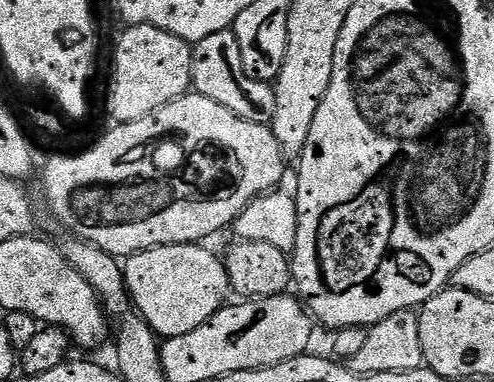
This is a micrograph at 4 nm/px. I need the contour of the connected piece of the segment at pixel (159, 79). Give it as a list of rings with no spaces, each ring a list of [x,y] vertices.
[[[152,25],[127,26],[114,51],[110,115],[115,124],[131,123],[191,90],[192,47],[180,37]]]

